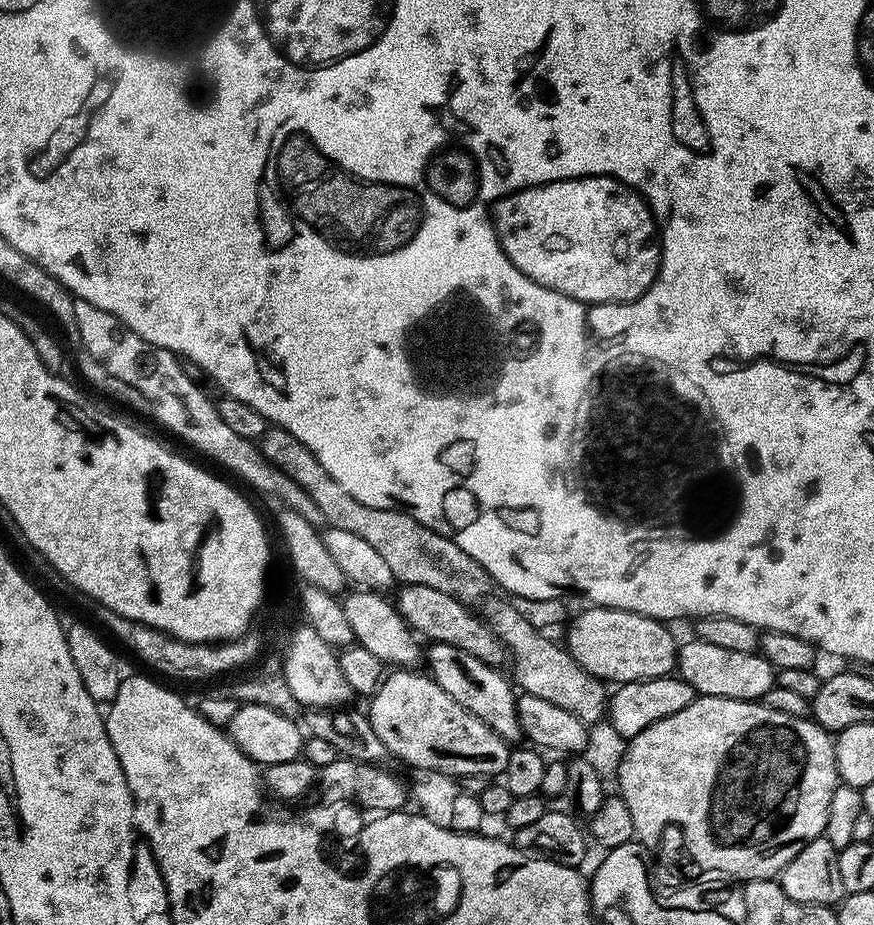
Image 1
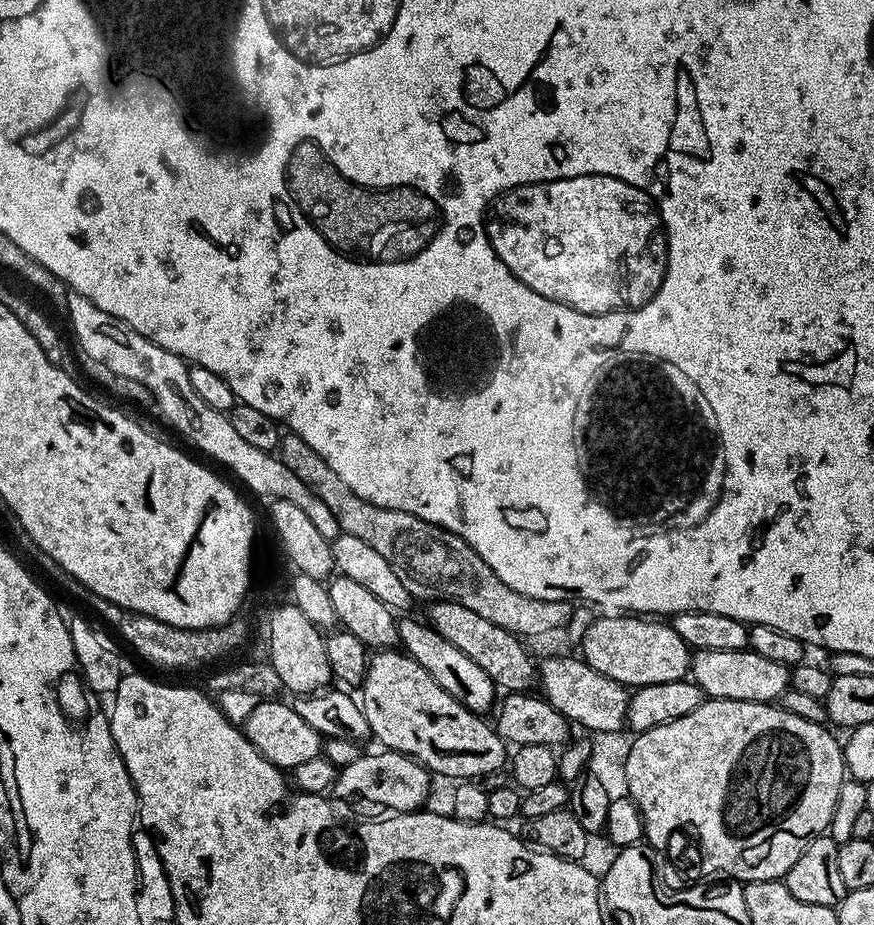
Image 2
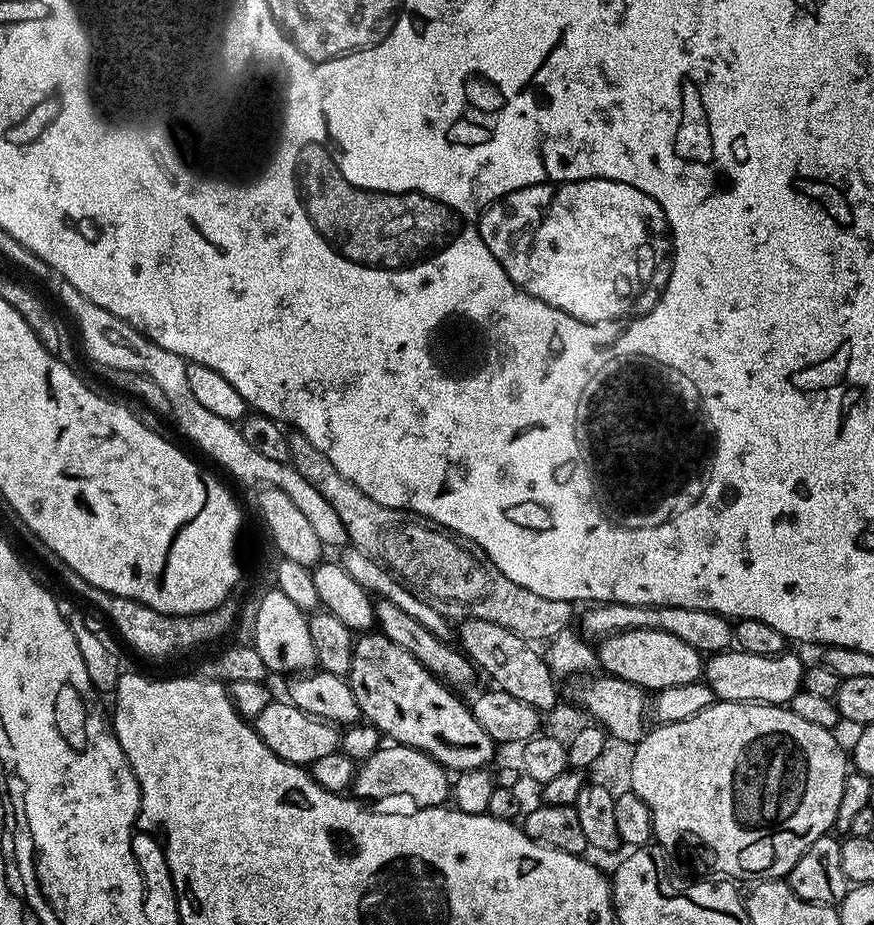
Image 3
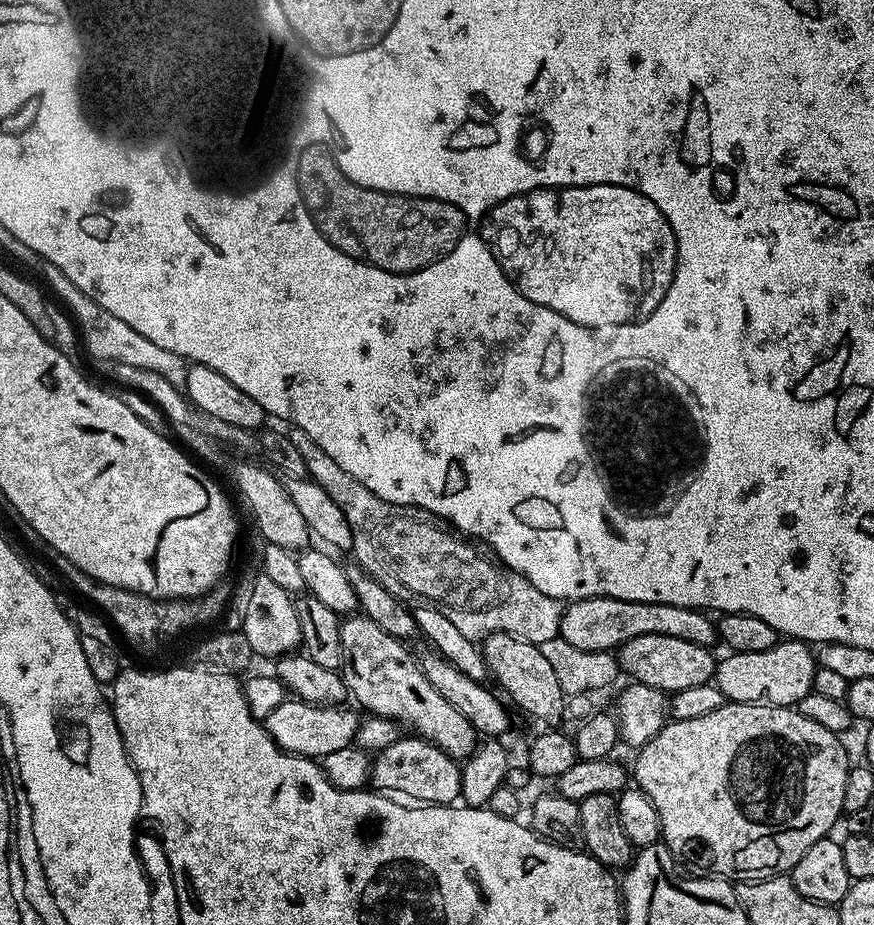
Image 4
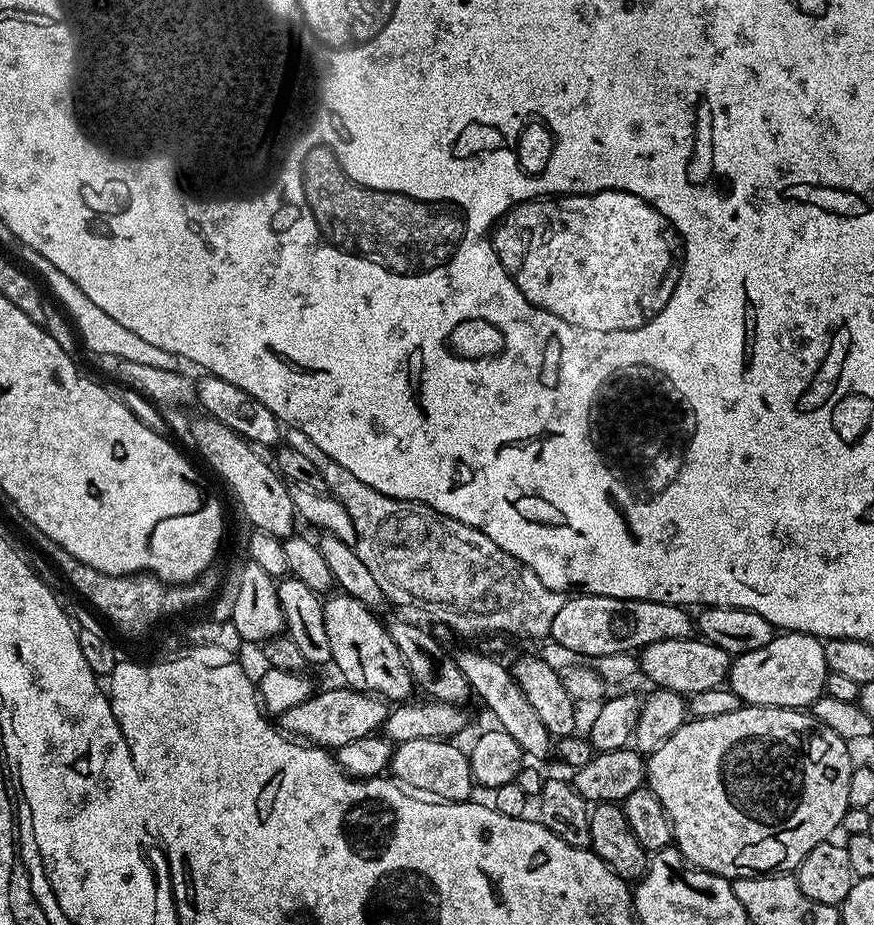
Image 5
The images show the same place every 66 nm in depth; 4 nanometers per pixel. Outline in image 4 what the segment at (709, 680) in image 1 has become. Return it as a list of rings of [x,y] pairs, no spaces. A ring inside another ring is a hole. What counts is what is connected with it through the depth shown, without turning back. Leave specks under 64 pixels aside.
[[[781,639],[770,650],[758,650],[758,654],[732,652],[716,666],[714,683],[722,690],[725,701],[734,704],[773,704],[776,708],[799,705],[802,698],[812,691],[812,683],[818,667],[813,649],[805,641]]]

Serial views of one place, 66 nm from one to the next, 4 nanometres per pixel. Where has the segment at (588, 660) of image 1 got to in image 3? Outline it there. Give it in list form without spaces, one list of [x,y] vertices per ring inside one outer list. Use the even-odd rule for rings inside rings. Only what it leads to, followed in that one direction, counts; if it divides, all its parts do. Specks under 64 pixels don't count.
[[[626,630],[605,636],[598,644],[599,667],[609,676],[617,676],[626,682],[634,682],[634,686],[645,690],[659,690],[670,686],[686,686],[695,684],[701,679],[705,661],[694,646],[686,646],[682,638],[674,638],[674,634],[666,634],[662,630]]]

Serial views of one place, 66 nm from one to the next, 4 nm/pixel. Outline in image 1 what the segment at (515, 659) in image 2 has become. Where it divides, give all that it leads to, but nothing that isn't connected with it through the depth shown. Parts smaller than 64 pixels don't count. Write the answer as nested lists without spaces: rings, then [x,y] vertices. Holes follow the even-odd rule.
[[[406,584],[399,590],[401,592],[394,596],[394,603],[402,619],[417,637],[428,642],[449,644],[458,650],[466,650],[468,654],[481,658],[495,668],[503,667],[507,663],[508,651],[504,644],[486,620],[477,613],[472,613],[475,611],[469,605],[458,602],[450,594],[442,594],[442,590],[434,590],[432,586]]]

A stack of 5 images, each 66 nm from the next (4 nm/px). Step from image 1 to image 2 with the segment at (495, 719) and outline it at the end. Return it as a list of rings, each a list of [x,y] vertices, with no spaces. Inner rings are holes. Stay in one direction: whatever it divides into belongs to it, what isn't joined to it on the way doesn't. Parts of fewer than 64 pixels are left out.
[[[401,619],[397,623],[399,647],[412,656],[414,662],[418,662],[418,666],[422,666],[422,670],[426,670],[426,674],[430,674],[430,678],[434,678],[434,682],[438,682],[438,686],[442,686],[442,690],[446,690],[446,694],[450,694],[457,702],[477,714],[491,713],[498,700],[498,687],[490,674],[486,674],[477,662],[462,654],[458,646],[450,646],[450,642],[439,636],[431,624],[420,620]]]

